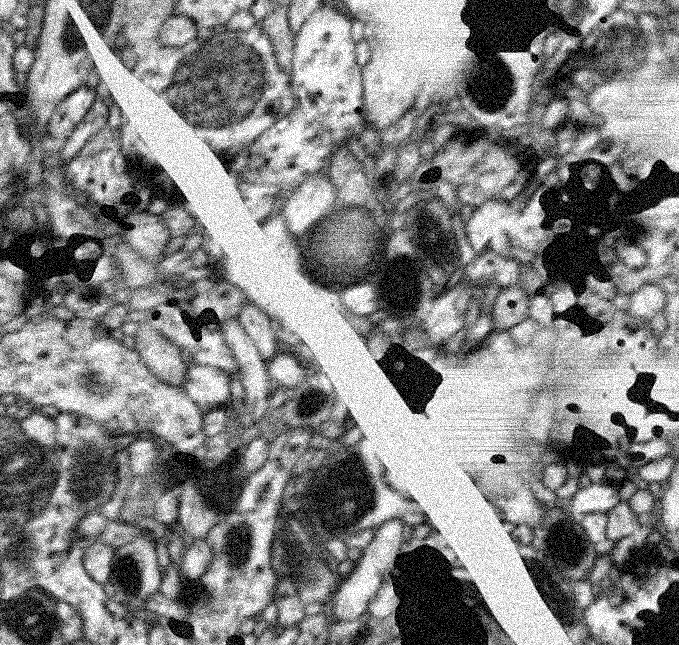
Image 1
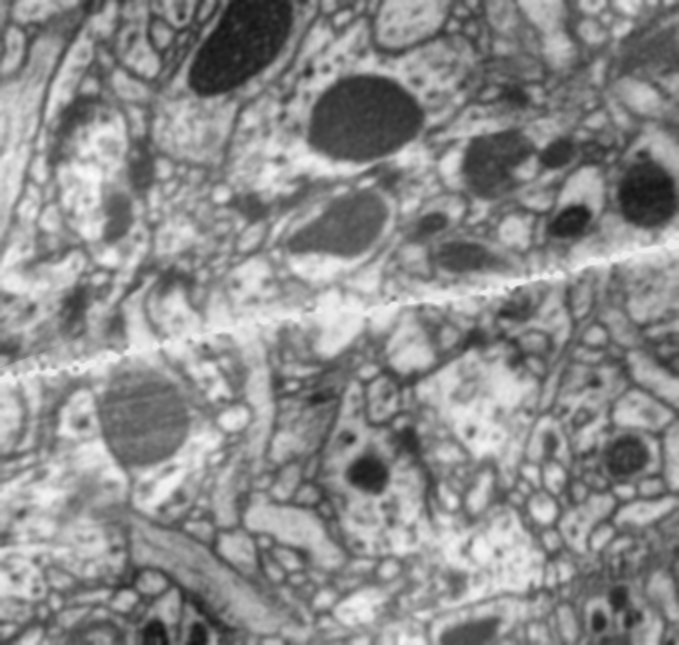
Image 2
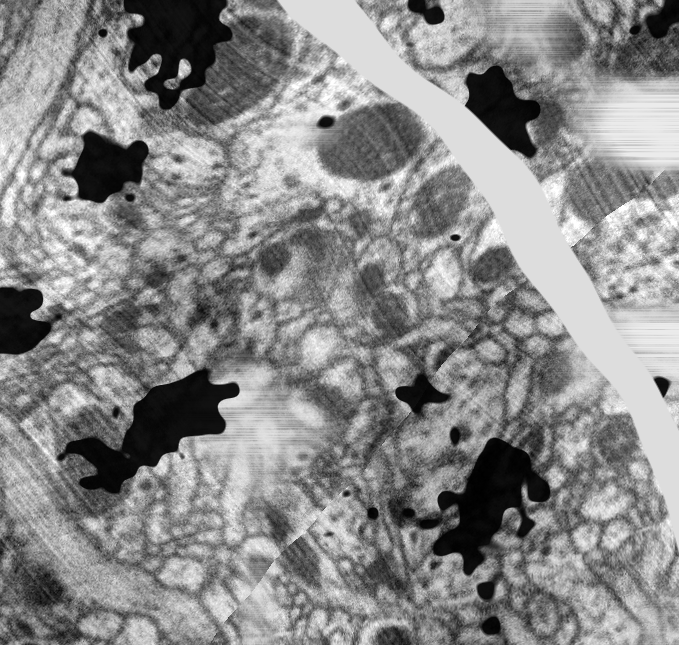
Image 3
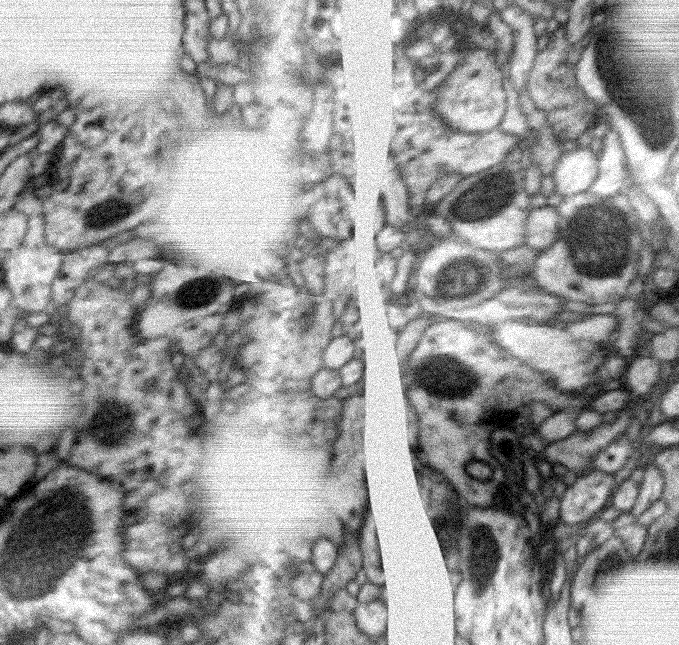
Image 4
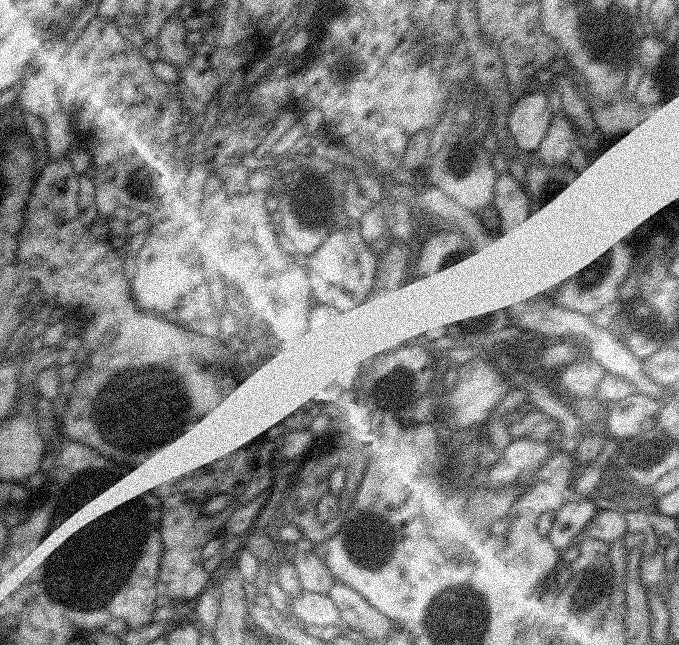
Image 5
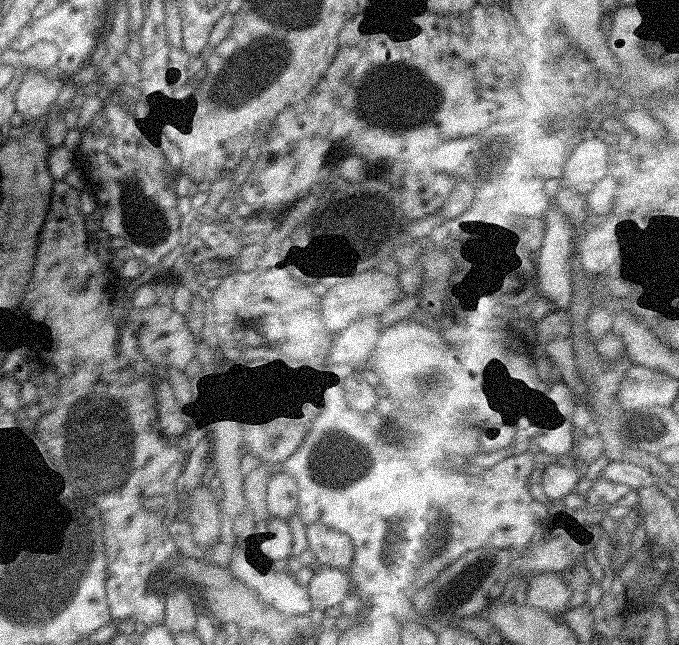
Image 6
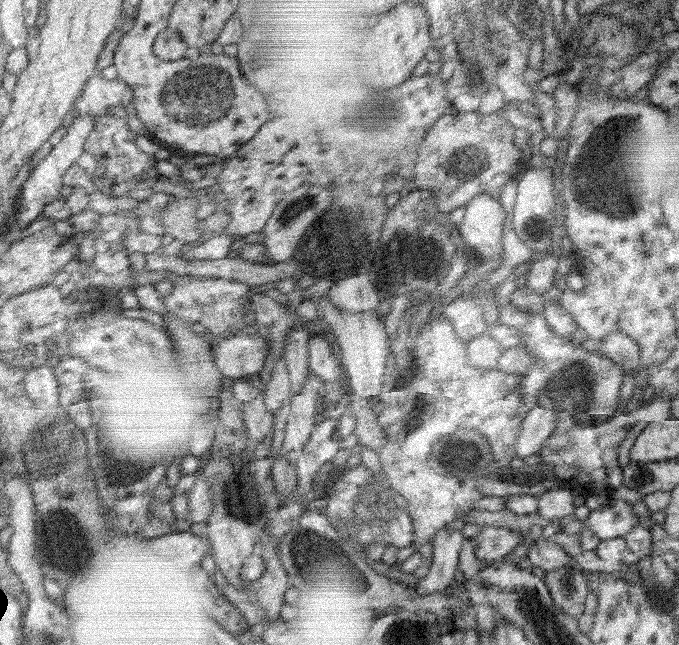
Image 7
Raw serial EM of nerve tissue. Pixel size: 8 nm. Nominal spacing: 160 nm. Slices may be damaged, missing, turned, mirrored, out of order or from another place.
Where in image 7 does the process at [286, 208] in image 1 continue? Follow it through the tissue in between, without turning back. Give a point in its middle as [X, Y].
[302, 207]

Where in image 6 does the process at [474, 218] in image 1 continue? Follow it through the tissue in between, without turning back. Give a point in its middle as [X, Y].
[524, 196]

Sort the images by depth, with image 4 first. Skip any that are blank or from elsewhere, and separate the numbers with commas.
4, 5, 6, 2, 3, 7, 1

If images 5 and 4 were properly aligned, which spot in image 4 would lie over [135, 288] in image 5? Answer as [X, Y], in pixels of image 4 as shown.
[135, 323]

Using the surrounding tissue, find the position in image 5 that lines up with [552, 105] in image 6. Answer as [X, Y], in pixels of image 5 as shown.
[488, 55]

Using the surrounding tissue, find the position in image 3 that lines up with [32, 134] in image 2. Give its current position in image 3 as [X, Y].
[8, 177]

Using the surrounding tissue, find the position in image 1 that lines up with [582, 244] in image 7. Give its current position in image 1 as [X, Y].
[629, 222]

